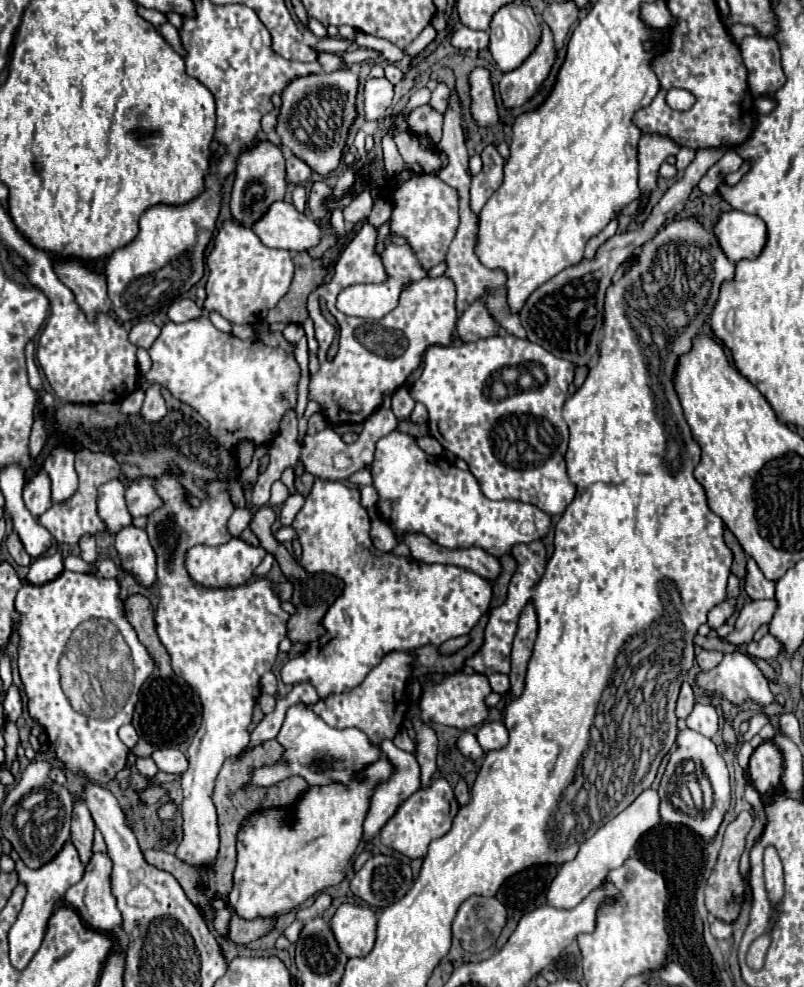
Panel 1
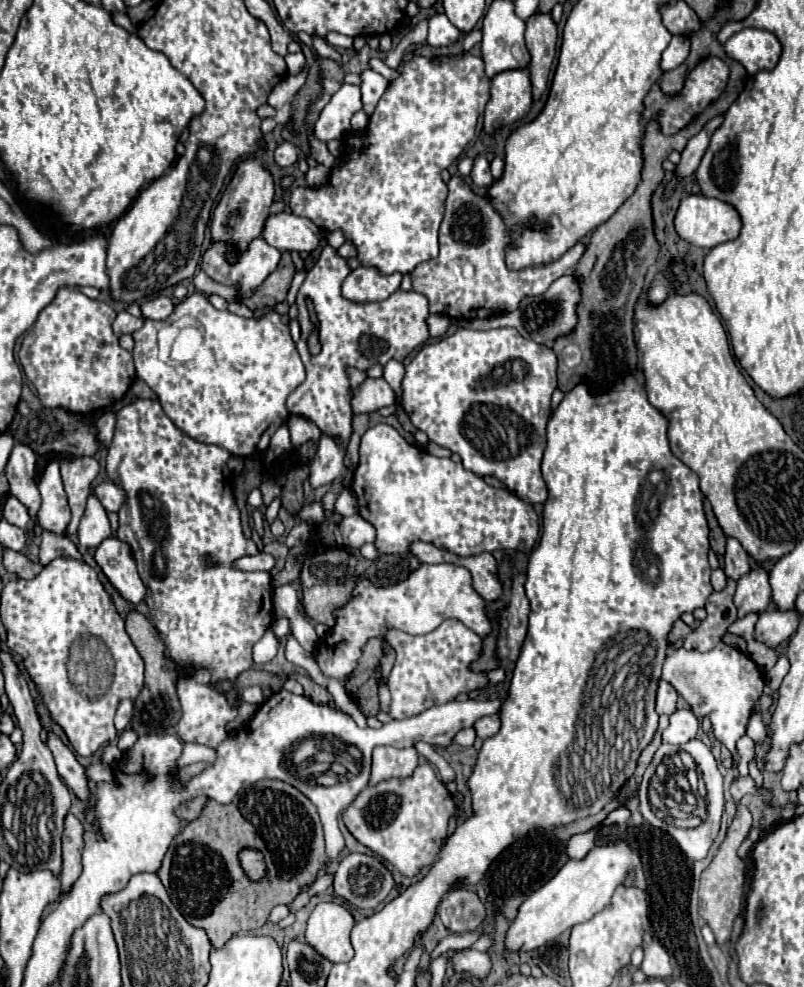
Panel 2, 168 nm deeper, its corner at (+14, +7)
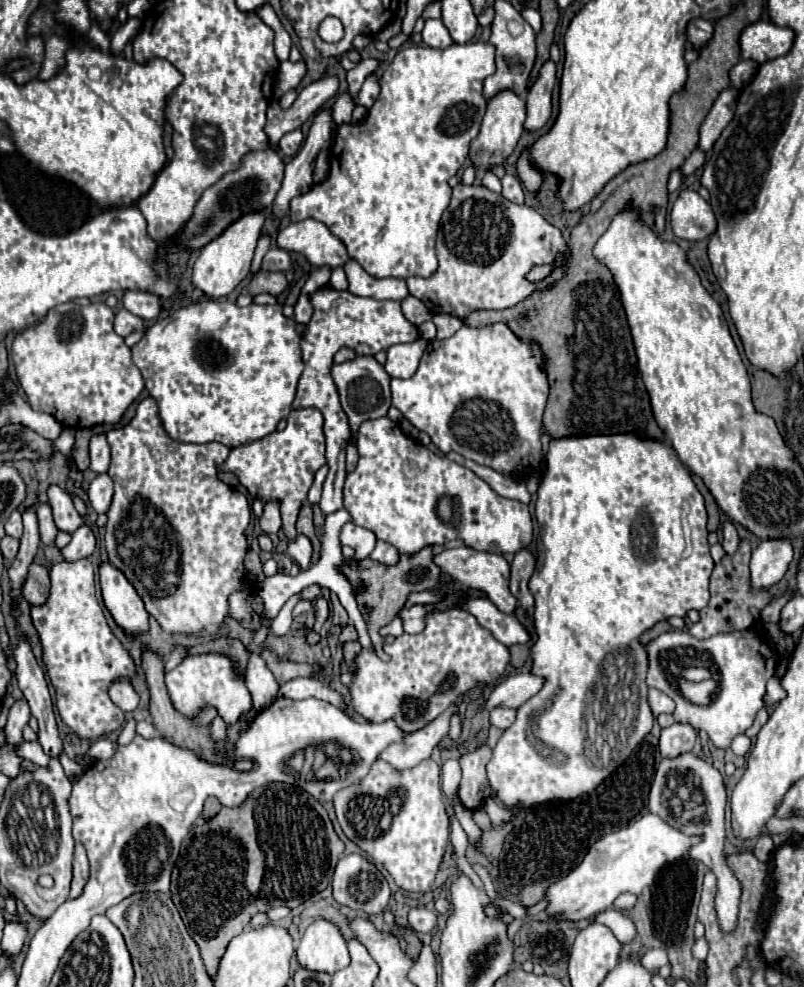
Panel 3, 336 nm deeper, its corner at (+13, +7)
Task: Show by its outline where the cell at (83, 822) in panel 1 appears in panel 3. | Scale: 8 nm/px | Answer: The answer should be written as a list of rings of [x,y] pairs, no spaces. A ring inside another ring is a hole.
[[[75,844],[75,854],[73,854],[73,880],[71,880],[71,892],[69,898],[77,898],[87,882],[87,874],[89,874],[89,862],[87,862],[87,854],[85,848],[81,844]]]

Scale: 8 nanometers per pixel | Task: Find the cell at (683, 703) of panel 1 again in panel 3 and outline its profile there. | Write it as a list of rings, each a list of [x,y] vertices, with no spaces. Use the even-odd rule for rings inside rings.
[[[655,688],[649,690],[649,706],[651,706],[655,716],[673,714],[673,710],[675,710],[675,702],[671,702],[671,698],[665,692],[655,690]]]

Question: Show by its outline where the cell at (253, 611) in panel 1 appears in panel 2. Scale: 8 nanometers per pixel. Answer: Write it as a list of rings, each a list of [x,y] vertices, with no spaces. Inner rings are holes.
[[[134,400],[116,414],[114,440],[106,456],[110,480],[126,492],[126,500],[118,510],[120,526],[116,538],[132,548],[140,578],[148,588],[148,598],[152,598],[152,606],[148,606],[150,620],[160,638],[164,638],[168,656],[184,668],[178,680],[178,698],[182,704],[178,736],[184,742],[210,748],[216,748],[228,736],[226,724],[236,718],[238,710],[228,704],[226,694],[216,692],[208,684],[236,680],[240,672],[252,668],[252,646],[264,636],[274,618],[270,574],[234,568],[238,558],[258,554],[258,546],[242,534],[228,458],[228,450],[196,442],[178,430],[156,400]]]

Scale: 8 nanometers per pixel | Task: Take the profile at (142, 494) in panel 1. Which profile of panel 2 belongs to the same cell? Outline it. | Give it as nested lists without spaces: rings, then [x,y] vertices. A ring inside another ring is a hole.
[[[102,482],[94,486],[94,496],[100,500],[100,504],[110,510],[110,512],[118,512],[120,506],[124,504],[124,490],[112,482]]]

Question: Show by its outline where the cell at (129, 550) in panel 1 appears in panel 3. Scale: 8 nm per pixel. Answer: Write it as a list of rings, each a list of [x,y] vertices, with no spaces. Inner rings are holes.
[[[105,560],[99,566],[99,578],[101,578],[103,602],[107,610],[113,614],[115,622],[129,634],[147,632],[149,614],[145,610],[141,596],[137,594],[133,584],[125,578],[125,574],[115,564]]]

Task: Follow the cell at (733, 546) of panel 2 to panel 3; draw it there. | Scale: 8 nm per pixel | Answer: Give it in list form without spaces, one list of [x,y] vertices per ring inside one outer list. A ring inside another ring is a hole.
[[[729,520],[723,522],[723,540],[721,540],[721,546],[723,546],[723,550],[725,550],[729,556],[735,554],[737,548],[739,548],[739,534],[737,534],[737,528],[735,528]]]

